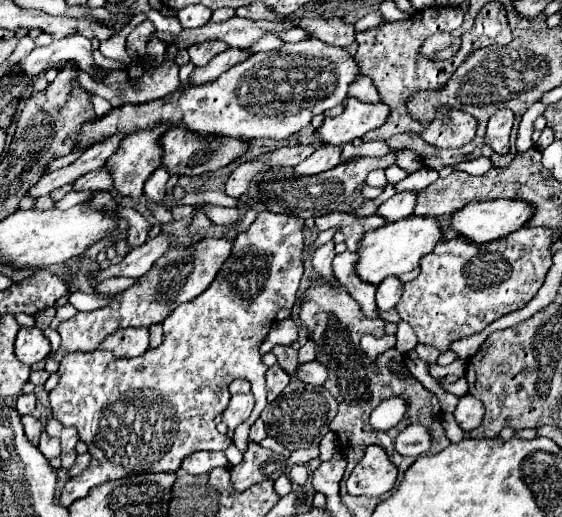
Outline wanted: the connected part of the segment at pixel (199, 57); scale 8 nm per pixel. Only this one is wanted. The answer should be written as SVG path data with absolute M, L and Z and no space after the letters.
M208 40L204 44L194 44L192 48L188 48L188 54L190 54L190 62L194 66L204 66L208 64L216 54L228 50L230 46L222 40Z

